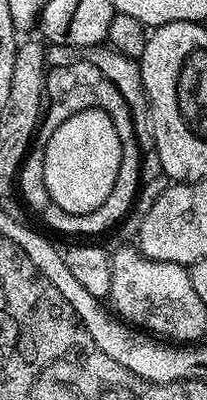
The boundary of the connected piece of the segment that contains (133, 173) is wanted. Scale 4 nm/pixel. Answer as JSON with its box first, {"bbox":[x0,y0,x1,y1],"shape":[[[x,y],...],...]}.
{"bbox":[16,61,143,238],"shape":[[[80,61],[79,63],[82,65],[82,68],[74,67],[74,76],[70,76],[70,80],[74,80],[74,84],[70,84],[70,92],[74,92],[74,108],[80,110],[99,108],[104,110],[112,118],[112,122],[118,128],[118,133],[120,134],[120,150],[122,151],[120,154],[120,170],[116,174],[116,182],[112,186],[112,194],[99,208],[79,216],[73,216],[64,210],[60,210],[60,206],[44,202],[44,189],[42,187],[43,148],[40,130],[35,131],[22,166],[18,169],[16,188],[20,193],[21,203],[29,211],[31,208],[32,211],[39,212],[42,215],[43,222],[52,231],[67,232],[68,235],[74,236],[70,238],[98,238],[101,232],[108,231],[113,224],[120,223],[129,214],[130,207],[133,206],[134,199],[138,196],[138,175],[142,172],[141,158],[143,159],[143,157],[140,155],[137,136],[134,133],[134,119],[130,114],[130,108],[126,104],[125,98],[121,96],[117,87],[96,66],[92,65],[90,68],[86,68],[88,62]]]}

